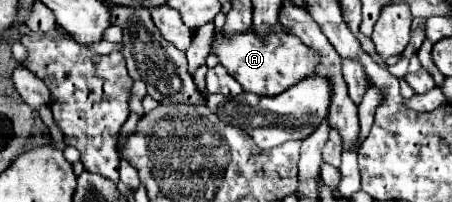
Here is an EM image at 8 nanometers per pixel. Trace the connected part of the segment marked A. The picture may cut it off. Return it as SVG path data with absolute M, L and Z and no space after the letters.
M281 25L265 39L259 39L253 29L233 37L215 37L213 51L219 57L219 63L239 81L239 85L245 91L257 95L279 95L301 79L311 77L319 61L317 55L313 55L295 35L287 33Z

